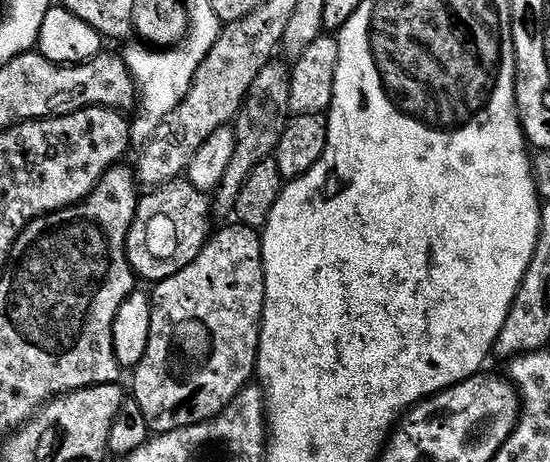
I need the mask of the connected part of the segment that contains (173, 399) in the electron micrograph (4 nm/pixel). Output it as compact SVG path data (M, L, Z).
M229 222L226 228L221 228L212 233L205 245L201 247L201 253L191 261L187 266L183 266L183 270L176 272L171 278L160 281L156 285L157 288L151 292L152 310L150 314L151 328L150 341L147 342L147 350L143 355L143 360L132 369L133 375L133 392L131 388L132 399L137 400L140 410L146 418L147 426L150 433L160 434L162 432L170 432L171 430L179 430L183 426L195 426L207 422L211 418L218 416L221 411L236 396L246 388L251 380L251 364L245 361L245 352L252 353L259 346L259 338L261 337L261 315L263 314L263 306L265 305L265 271L263 270L263 246L261 245L261 232L256 228L248 228L246 224L240 222Z

